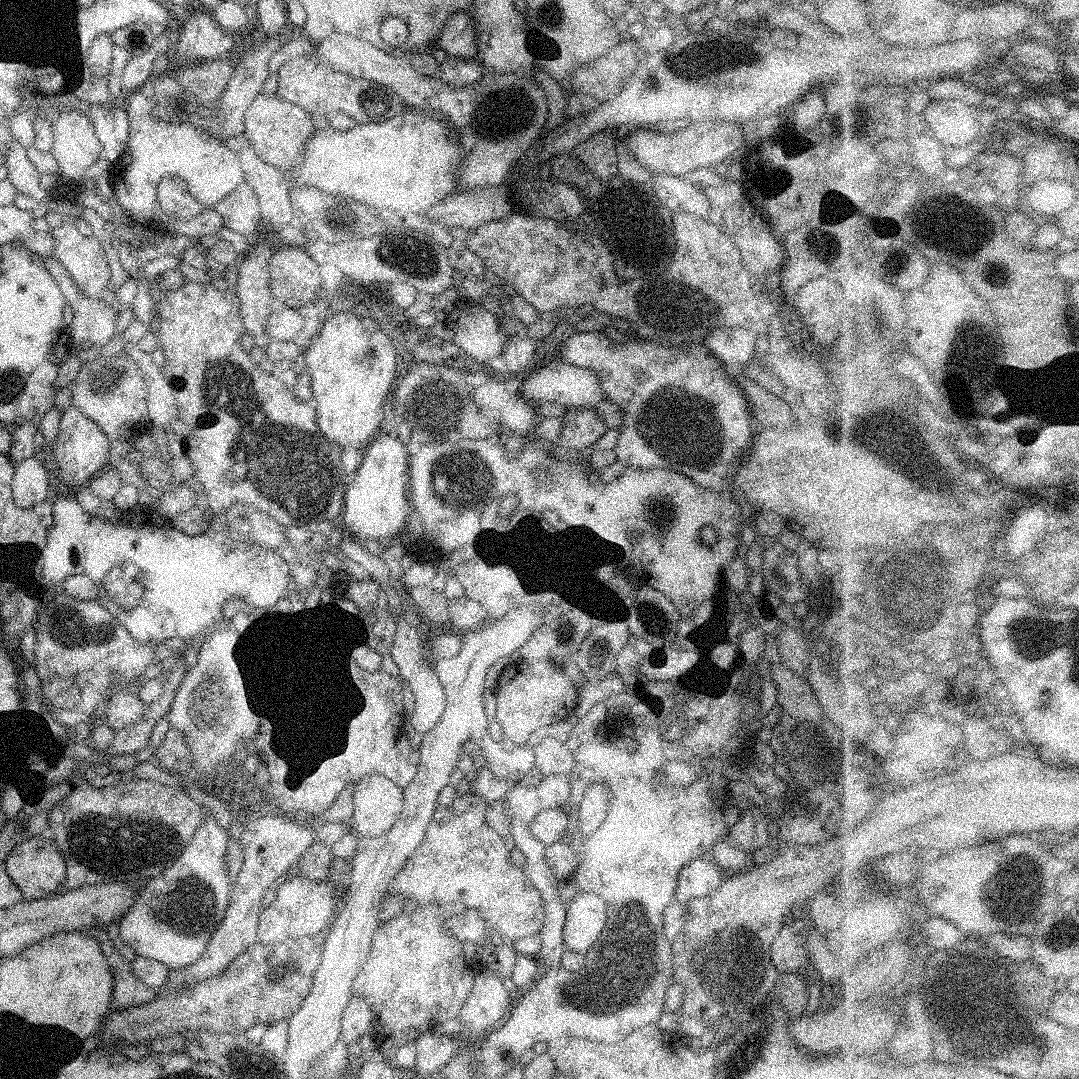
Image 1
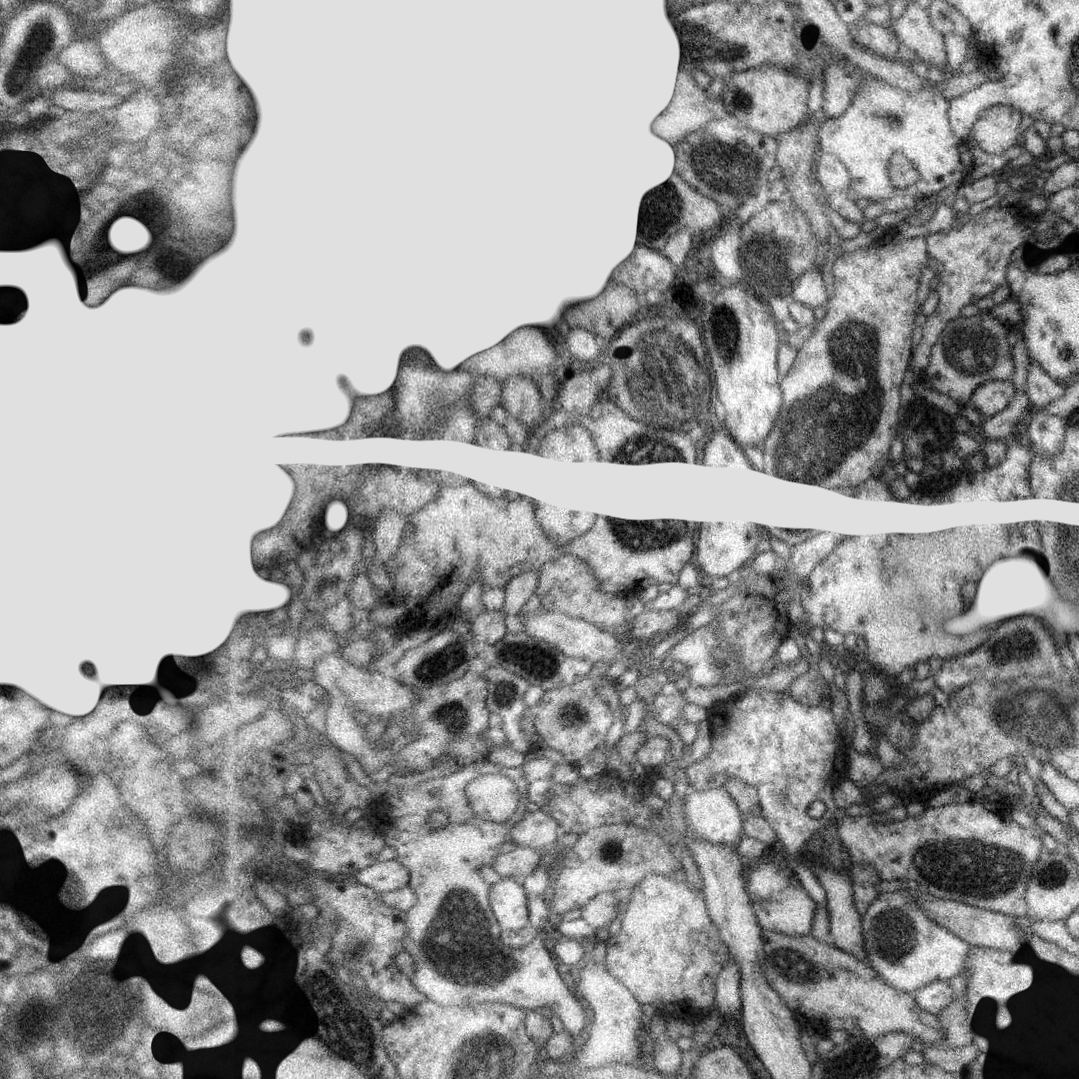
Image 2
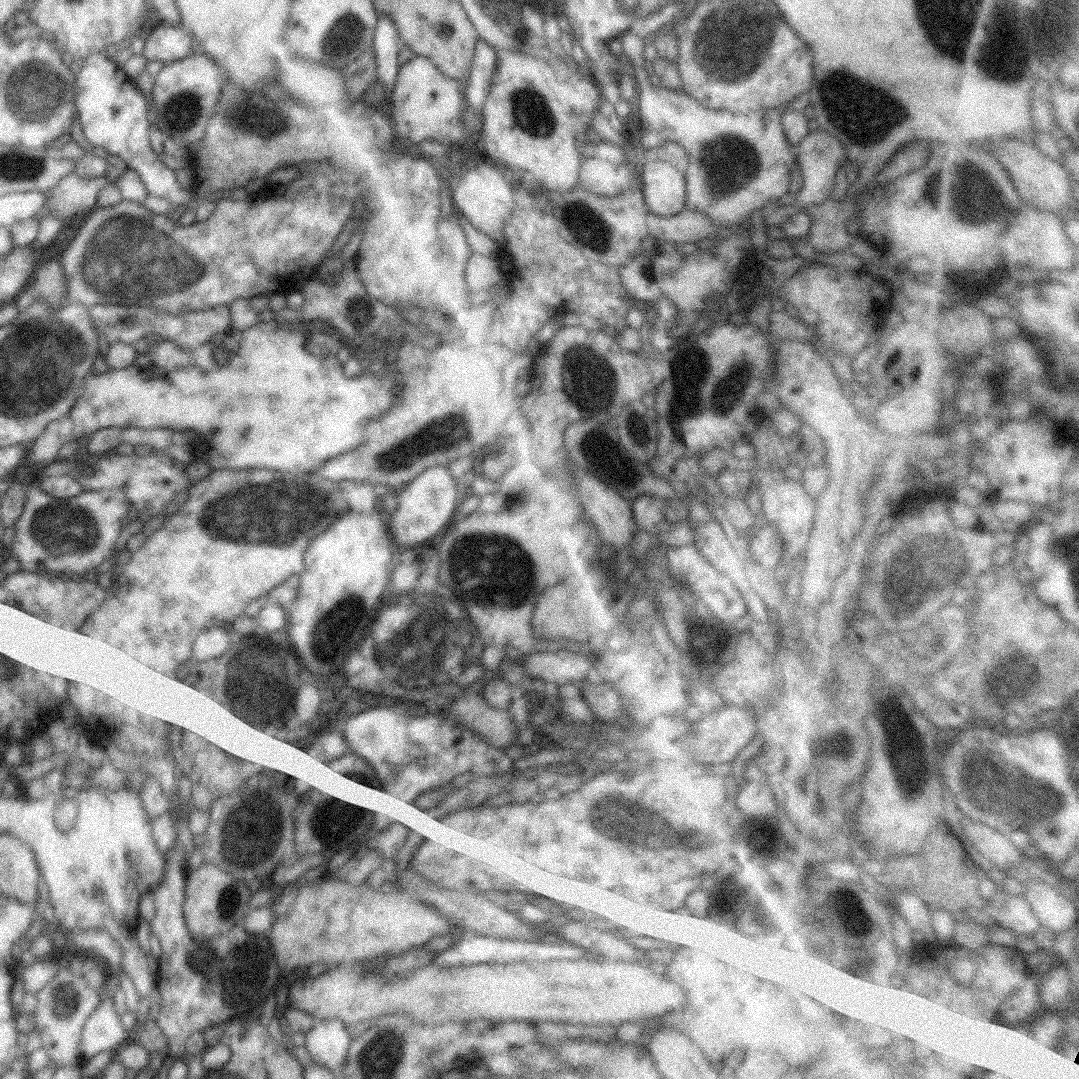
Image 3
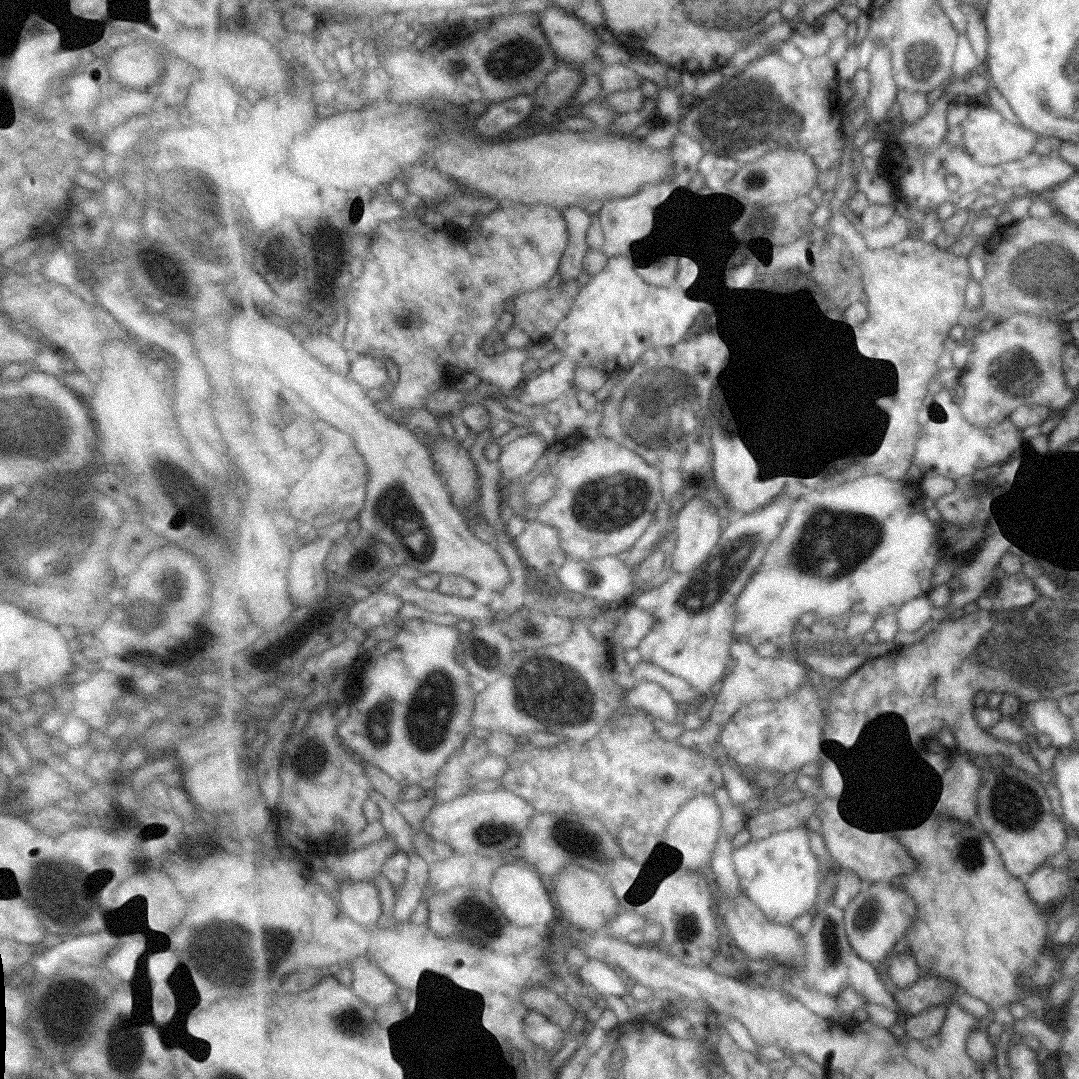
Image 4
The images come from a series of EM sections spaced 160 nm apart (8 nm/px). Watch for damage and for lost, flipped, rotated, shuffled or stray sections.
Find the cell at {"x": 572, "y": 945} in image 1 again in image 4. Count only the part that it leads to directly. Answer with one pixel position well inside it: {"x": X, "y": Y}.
{"x": 519, "y": 891}

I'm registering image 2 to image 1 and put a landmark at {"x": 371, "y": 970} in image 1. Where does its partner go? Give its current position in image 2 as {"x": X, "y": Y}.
{"x": 712, "y": 958}

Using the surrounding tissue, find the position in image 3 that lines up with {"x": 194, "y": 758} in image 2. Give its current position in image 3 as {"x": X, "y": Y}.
{"x": 958, "y": 399}

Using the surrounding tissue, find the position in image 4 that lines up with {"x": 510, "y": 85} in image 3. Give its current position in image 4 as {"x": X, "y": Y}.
{"x": 709, "y": 940}

